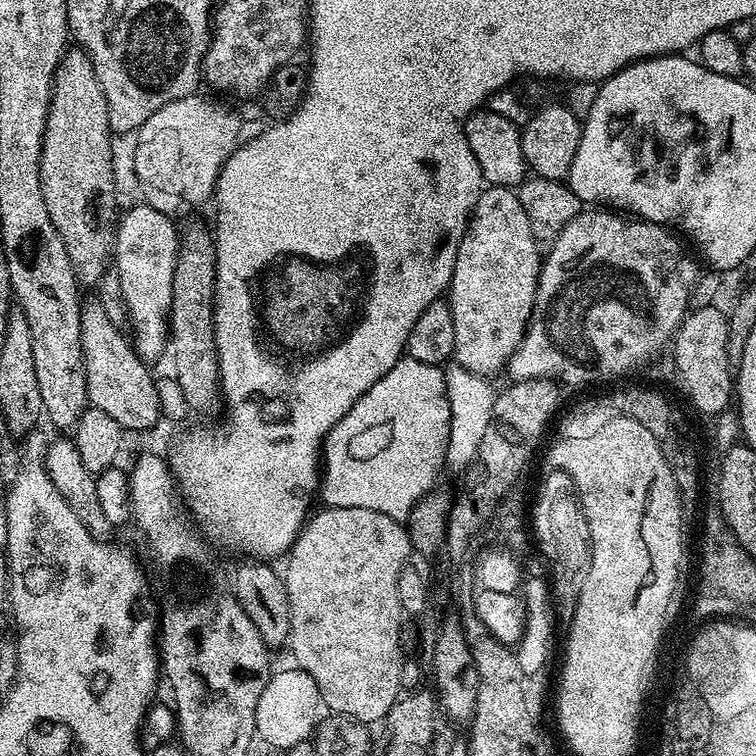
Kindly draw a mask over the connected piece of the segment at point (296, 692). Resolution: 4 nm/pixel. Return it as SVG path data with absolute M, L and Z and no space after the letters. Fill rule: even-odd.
M295 666L282 671L279 669L273 673L266 689L258 698L255 711L256 735L260 742L264 741L279 752L285 752L315 733L322 714L320 708L322 709L320 691L310 674Z

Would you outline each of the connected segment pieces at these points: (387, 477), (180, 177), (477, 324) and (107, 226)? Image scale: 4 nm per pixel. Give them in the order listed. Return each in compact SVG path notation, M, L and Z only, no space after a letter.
M407 354L350 410L324 437L322 449L322 479L318 489L329 508L358 506L362 510L378 510L401 522L407 521L414 506L437 487L436 479L445 471L447 446L450 442L450 403L447 398L444 369L438 364L418 362Z
M195 92L191 94L191 96L177 100L177 102L167 103L162 109L155 111L154 114L143 123L143 126L141 126L140 129L137 129L136 138L138 138L138 140L135 139L134 142L132 169L134 168L138 186L143 194L143 196L141 196L143 201L149 204L152 209L156 209L159 212L174 214L176 213L176 210L184 206L194 206L204 201L207 197L209 199L215 193L216 182L220 177L222 166L228 161L229 157L232 156L232 153L235 152L232 144L234 144L234 138L236 138L236 124L241 120L241 115L237 112L236 108L233 109L228 106L226 104L228 103L227 101L224 101L223 99L220 99L221 101L216 100L208 96L202 96L201 94L202 93L200 92Z
M488 186L477 195L446 293L450 314L454 314L452 355L466 370L492 378L495 372L505 371L514 350L518 350L536 301L540 248L534 230L530 230L530 218L526 218L526 210L522 210L520 197L513 189Z
M72 46L65 51L56 67L56 77L52 83L52 101L48 107L44 145L40 155L40 181L42 198L46 202L46 214L54 222L54 230L66 246L66 254L72 263L77 285L85 289L95 289L104 271L110 267L116 243L116 172L114 163L114 133L108 121L106 94L98 82L98 74L92 65L92 58L79 46Z

